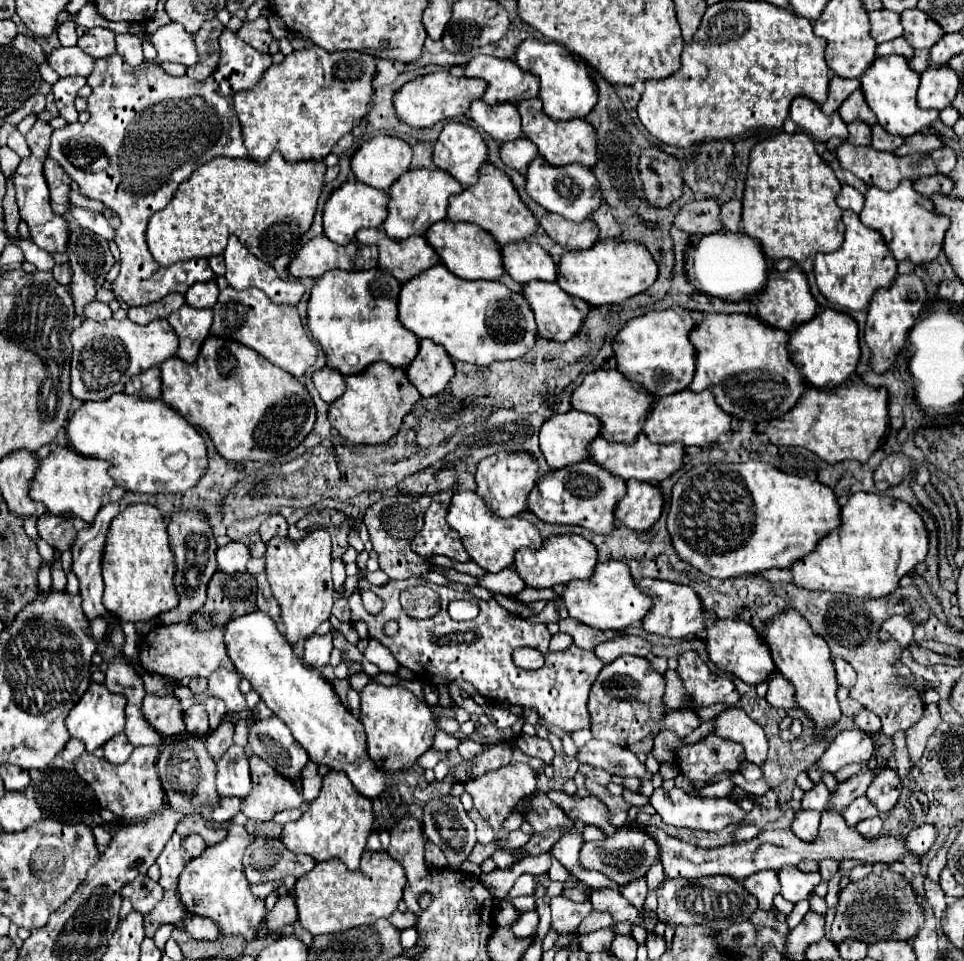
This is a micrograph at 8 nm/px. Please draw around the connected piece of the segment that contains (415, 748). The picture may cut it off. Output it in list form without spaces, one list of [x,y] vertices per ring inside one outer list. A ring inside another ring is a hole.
[[[370,681],[360,691],[360,723],[368,737],[368,755],[380,763],[384,771],[400,771],[412,767],[414,761],[432,747],[436,733],[436,719],[426,703],[422,703],[412,691],[402,685],[386,687]]]

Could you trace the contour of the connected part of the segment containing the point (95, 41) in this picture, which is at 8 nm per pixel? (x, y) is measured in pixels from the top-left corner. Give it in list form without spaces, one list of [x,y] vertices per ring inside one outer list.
[[[94,27],[78,39],[78,47],[96,59],[108,57],[114,53],[114,33],[104,27]]]

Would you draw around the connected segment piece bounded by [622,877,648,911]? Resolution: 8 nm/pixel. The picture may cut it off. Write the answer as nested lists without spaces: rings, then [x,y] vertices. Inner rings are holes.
[[[644,877],[638,879],[638,881],[628,883],[626,887],[622,887],[622,895],[624,895],[624,897],[626,897],[638,911],[640,911],[642,905],[644,905],[646,893],[648,893],[648,889],[646,889],[646,879],[644,879]]]

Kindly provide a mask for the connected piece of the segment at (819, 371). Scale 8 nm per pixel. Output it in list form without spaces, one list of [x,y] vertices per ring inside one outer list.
[[[824,309],[808,325],[800,325],[790,333],[788,353],[794,363],[802,365],[802,375],[808,385],[816,389],[834,389],[842,385],[854,371],[860,361],[860,341],[858,341],[858,323],[842,311]]]

